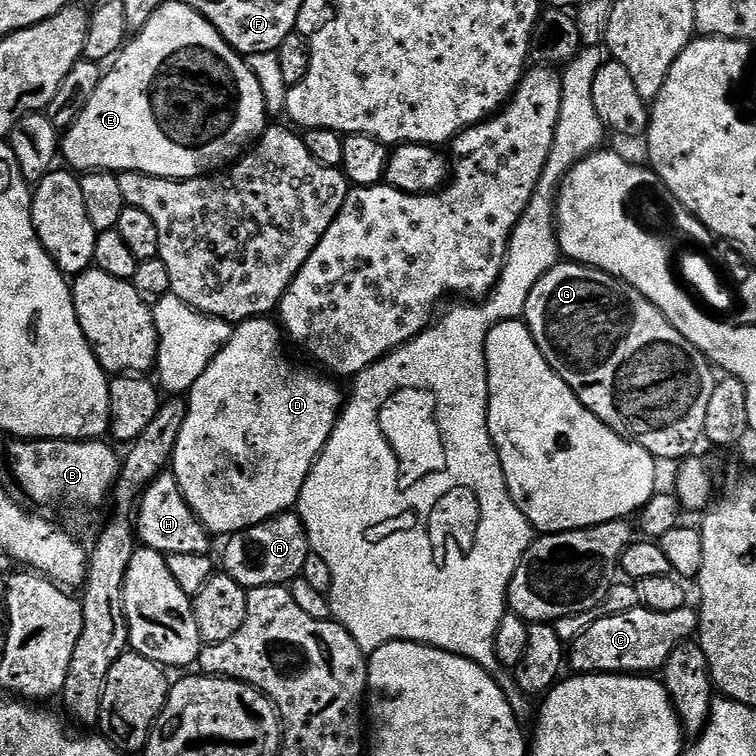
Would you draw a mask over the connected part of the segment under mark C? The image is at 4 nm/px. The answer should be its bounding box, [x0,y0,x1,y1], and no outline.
[566,606,698,676]

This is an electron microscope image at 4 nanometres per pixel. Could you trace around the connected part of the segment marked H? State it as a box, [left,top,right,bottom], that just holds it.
[134,471,214,557]

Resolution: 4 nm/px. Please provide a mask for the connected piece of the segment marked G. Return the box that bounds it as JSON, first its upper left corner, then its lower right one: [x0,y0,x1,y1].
[522,262,714,462]

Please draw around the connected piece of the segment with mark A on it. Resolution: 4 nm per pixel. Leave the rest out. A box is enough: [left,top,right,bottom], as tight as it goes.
[223,510,310,589]

